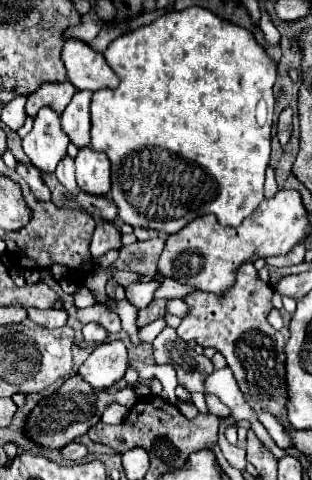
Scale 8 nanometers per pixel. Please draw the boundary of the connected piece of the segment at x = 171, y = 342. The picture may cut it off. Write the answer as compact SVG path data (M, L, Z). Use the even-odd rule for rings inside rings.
M166 327L154 345L156 363L168 363L176 369L178 383L190 393L204 393L204 379L214 371L214 365L208 357L198 355L186 341L176 335L176 329Z

